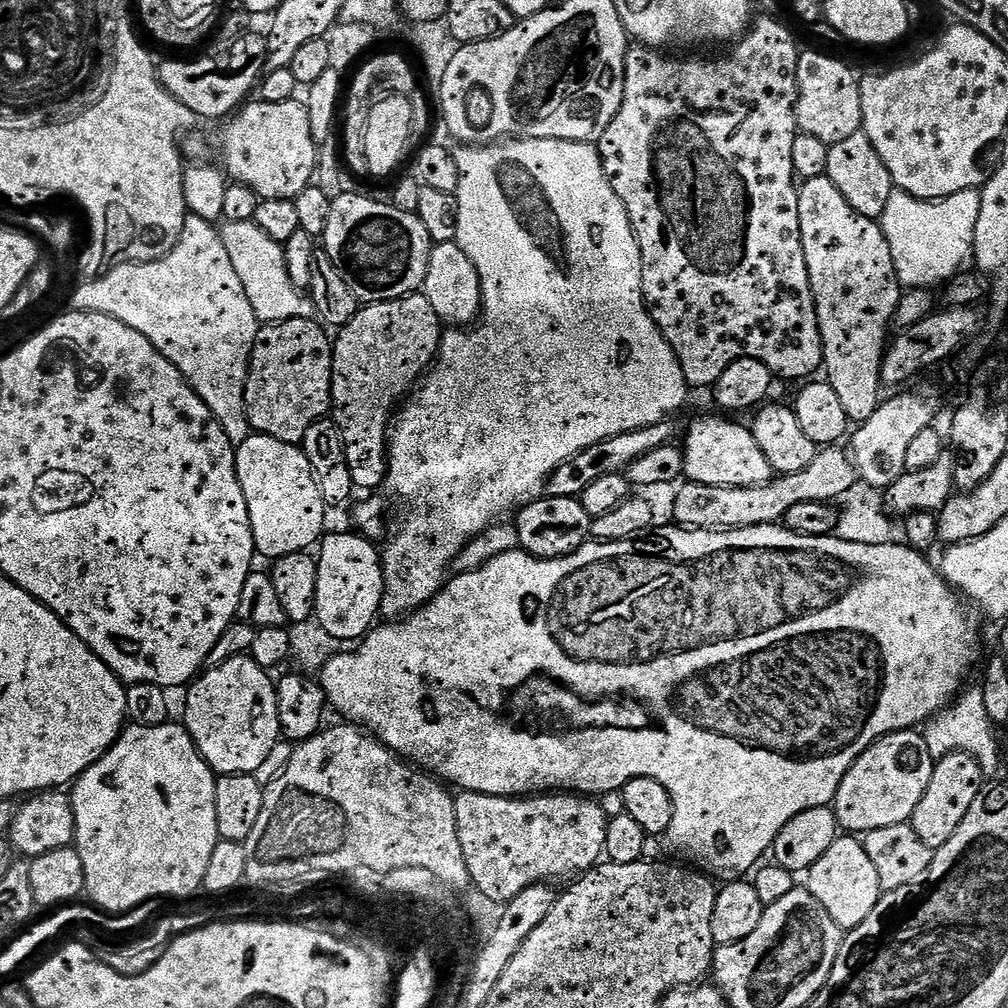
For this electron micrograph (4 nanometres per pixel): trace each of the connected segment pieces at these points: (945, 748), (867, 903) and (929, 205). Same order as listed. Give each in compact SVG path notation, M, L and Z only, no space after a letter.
M968 686L939 716L933 716L923 725L922 735L933 761L946 758L948 754L955 752L965 752L976 759L978 766L982 766L985 778L996 778L992 777L1000 772L1000 744L996 741L996 731L998 731L997 725L986 712L982 688Z
M841 835L818 862L809 868L806 873L806 887L818 902L834 918L841 930L851 930L866 922L866 914L878 906L881 898L880 883L878 882L878 870L874 870L870 857L867 856L863 843L855 835Z
M975 187L941 200L919 200L893 190L878 223L886 234L886 242L890 242L890 258L894 258L894 270L901 285L905 289L932 290L935 284L943 286L957 275L972 256L974 230L981 210L982 198Z

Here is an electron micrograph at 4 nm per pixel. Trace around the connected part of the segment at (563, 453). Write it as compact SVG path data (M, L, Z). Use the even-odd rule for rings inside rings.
M508 138L503 142L460 146L455 149L454 155L460 175L460 185L454 193L458 202L458 234L455 243L460 245L466 258L474 262L474 270L478 270L482 286L482 315L475 326L456 326L441 335L440 351L436 353L430 371L419 381L415 391L403 401L404 409L402 404L395 413L394 427L386 440L386 488L400 499L400 504L404 507L404 521L401 522L400 529L393 534L392 541L390 536L382 548L385 590L380 611L388 618L403 618L424 604L429 604L444 588L444 571L453 567L460 551L474 537L483 534L493 524L503 521L507 512L515 513L545 495L549 478L566 461L594 446L594 442L602 442L618 434L637 432L640 428L648 428L660 420L669 419L676 414L672 412L678 411L687 402L688 392L690 393L690 386L682 374L682 366L674 350L670 350L666 338L650 318L644 304L640 243L636 241L632 223L626 214L626 206L622 206L618 194L614 194L602 170L599 147L595 143L583 144L577 140Z

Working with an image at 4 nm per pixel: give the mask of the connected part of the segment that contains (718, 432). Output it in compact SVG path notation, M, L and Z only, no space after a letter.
M720 416L704 418L694 423L689 430L687 428L682 443L684 476L693 484L727 488L749 488L768 483L774 473L770 462L766 462L766 454L762 454L762 446L754 442L751 427L747 423L735 424L732 421L735 419Z

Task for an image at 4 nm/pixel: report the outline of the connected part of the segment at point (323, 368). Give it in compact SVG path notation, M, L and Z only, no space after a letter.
M296 316L293 320L277 320L275 324L260 327L248 363L248 381L244 391L244 410L253 433L278 438L278 442L303 445L306 430L310 430L316 420L325 419L331 413L333 341L330 336L328 340L327 334L315 319L303 316Z

